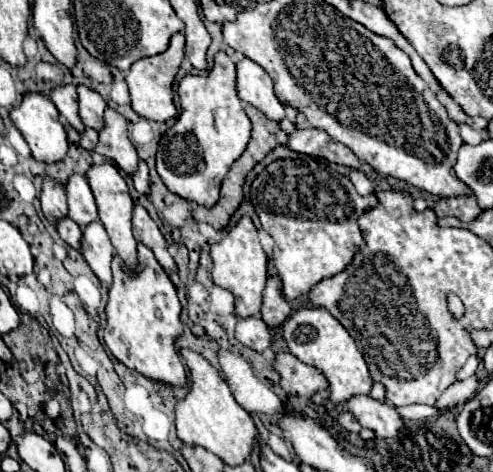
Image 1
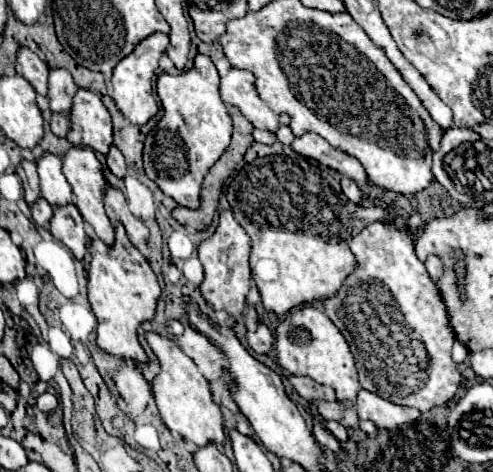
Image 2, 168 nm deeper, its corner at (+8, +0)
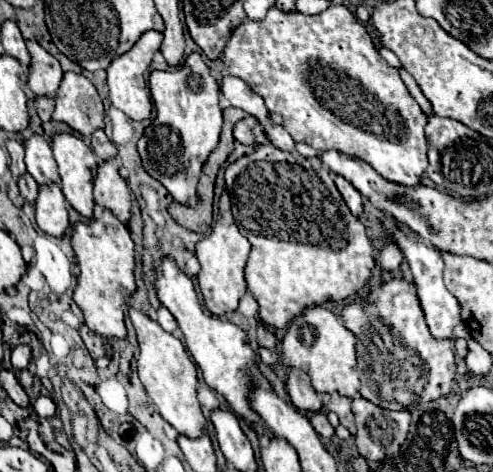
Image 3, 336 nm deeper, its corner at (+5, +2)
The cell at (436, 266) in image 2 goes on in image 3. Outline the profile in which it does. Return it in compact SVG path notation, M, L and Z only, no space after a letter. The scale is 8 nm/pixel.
M397 227L387 229L387 239L395 241L401 247L401 251L403 251L407 263L409 263L411 275L413 275L415 283L419 285L419 301L423 305L423 313L427 317L427 325L431 329L431 335L435 339L451 337L453 327L461 323L461 315L459 315L459 303L457 303L457 299L447 291L447 287L443 283L443 259L439 255L439 251L433 249L433 247L429 247L429 245L425 245L425 243L419 243L415 239L411 239L403 231L399 231Z

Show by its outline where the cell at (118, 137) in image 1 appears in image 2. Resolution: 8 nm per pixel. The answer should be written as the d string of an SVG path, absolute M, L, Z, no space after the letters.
M78 89L72 97L72 109L68 115L70 131L66 139L78 147L90 147L102 155L112 145L112 121L108 109L100 97L88 89Z

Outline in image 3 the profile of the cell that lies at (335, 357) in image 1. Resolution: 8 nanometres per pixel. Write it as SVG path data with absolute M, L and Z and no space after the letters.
M317 305L305 309L289 323L283 337L283 363L293 369L301 369L311 377L317 393L341 393L353 399L359 391L359 369L355 361L355 335L339 321L335 313Z

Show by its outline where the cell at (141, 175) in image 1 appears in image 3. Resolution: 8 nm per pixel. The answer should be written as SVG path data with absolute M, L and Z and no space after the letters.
M95 131L91 137L91 149L95 151L95 155L99 155L103 161L117 157L117 147L115 143L105 135L105 131Z

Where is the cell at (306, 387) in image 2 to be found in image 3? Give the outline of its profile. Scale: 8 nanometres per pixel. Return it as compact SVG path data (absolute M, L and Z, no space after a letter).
M331 393L331 395L323 395L323 397L331 397L331 401L329 399L323 399L323 403L327 405L325 409L327 411L335 411L339 415L341 425L345 425L351 433L355 433L355 423L353 423L353 413L351 413L351 399L341 397L339 393Z

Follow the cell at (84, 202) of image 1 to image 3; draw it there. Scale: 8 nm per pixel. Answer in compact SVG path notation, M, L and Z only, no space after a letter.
M33 135L23 145L25 145L25 163L27 163L29 175L39 185L51 185L51 183L59 185L61 183L59 181L59 169L55 165L51 145L39 135Z

